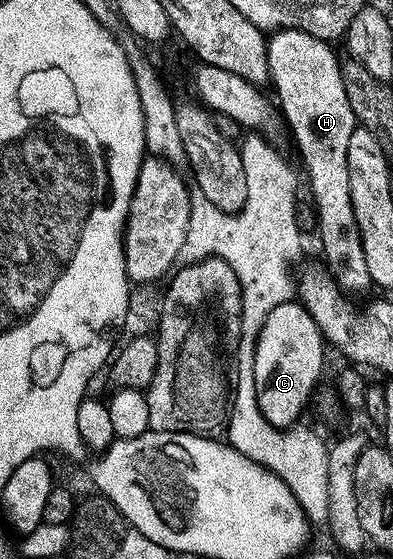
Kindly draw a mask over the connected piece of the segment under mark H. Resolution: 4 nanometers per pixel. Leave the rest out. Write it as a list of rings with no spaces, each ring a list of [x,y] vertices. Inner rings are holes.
[[[285,28],[276,31],[267,41],[267,69],[273,84],[275,80],[275,92],[279,95],[279,98],[277,97],[278,107],[282,111],[283,117],[286,120],[286,126],[289,129],[293,140],[295,136],[295,144],[299,147],[299,156],[303,159],[304,166],[307,167],[307,180],[311,183],[311,196],[315,199],[315,212],[319,215],[319,240],[323,243],[322,263],[325,265],[327,271],[331,273],[331,277],[339,283],[340,289],[342,289],[344,293],[355,294],[351,292],[359,292],[363,287],[368,287],[371,279],[369,270],[365,266],[365,252],[361,246],[359,227],[357,226],[357,220],[353,214],[351,195],[349,194],[349,138],[353,135],[353,130],[357,127],[357,121],[355,118],[355,111],[351,108],[351,99],[345,94],[345,82],[343,81],[343,69],[341,67],[340,59],[335,58],[335,52],[331,48],[334,47],[332,47],[328,41],[317,38],[313,34],[303,32],[299,28]]]

